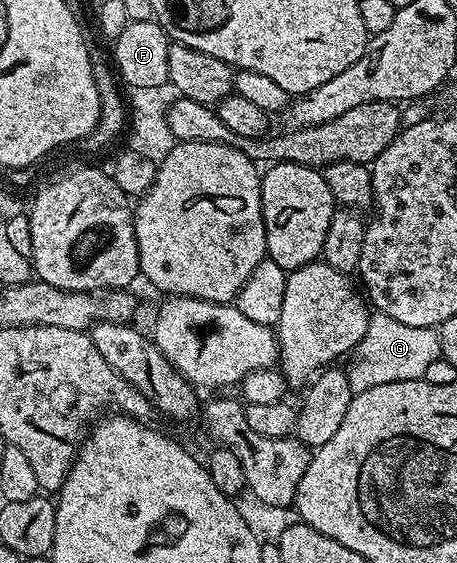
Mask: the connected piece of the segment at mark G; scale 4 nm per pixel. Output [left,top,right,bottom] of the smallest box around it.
[346,312,441,393]

